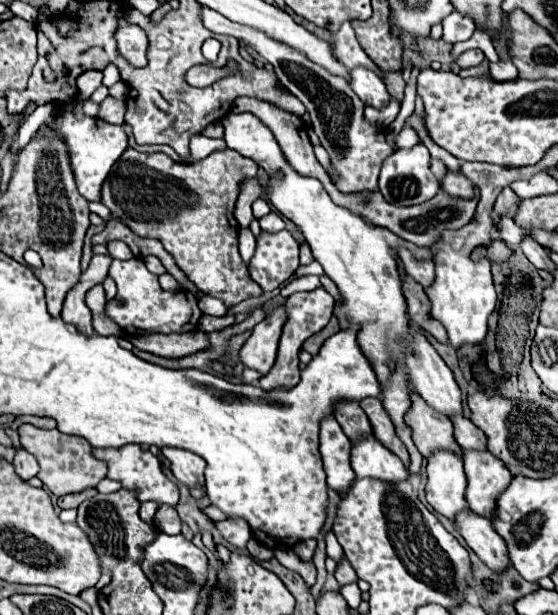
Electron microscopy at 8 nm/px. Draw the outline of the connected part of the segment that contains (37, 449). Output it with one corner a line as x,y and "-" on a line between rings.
23,424
19,428
21,446
31,452
39,462
39,480
49,488
55,496
75,494
85,488
95,488
107,474
107,464
91,456
91,446
81,436
67,436
59,430
39,430
31,424

